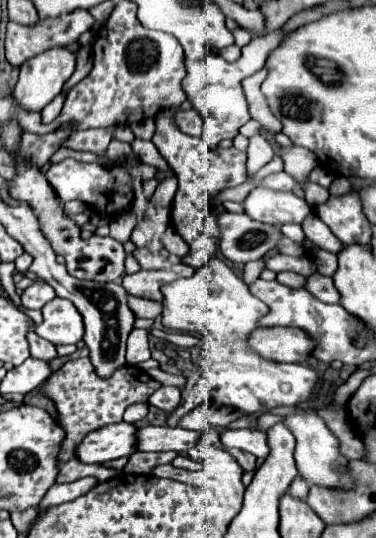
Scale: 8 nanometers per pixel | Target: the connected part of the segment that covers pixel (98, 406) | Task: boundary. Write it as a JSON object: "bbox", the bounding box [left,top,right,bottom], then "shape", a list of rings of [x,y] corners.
{"bbox":[39,357,161,483],"shape":[[[89,357],[67,361],[59,371],[55,371],[47,383],[41,385],[39,395],[49,397],[57,407],[57,425],[65,431],[65,439],[61,443],[59,455],[57,455],[57,479],[55,483],[73,483],[81,477],[95,475],[99,481],[107,481],[115,477],[115,471],[105,469],[103,465],[83,465],[75,459],[75,447],[81,443],[81,439],[95,429],[101,429],[105,425],[119,423],[125,409],[133,403],[147,403],[151,393],[155,393],[161,387],[159,381],[149,377],[143,369],[133,365],[123,365],[113,371],[111,377],[103,379],[97,375],[95,367],[91,365]]]}

